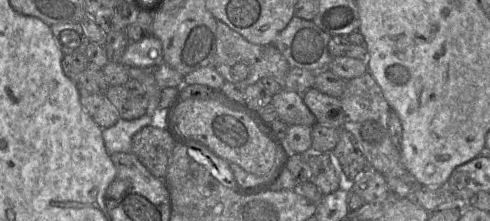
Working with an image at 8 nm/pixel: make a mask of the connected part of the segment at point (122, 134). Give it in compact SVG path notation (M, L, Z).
M144 114L133 120L120 118L114 125L102 129L104 145L109 155L116 152L131 152L131 139L133 135L151 123L150 115Z

